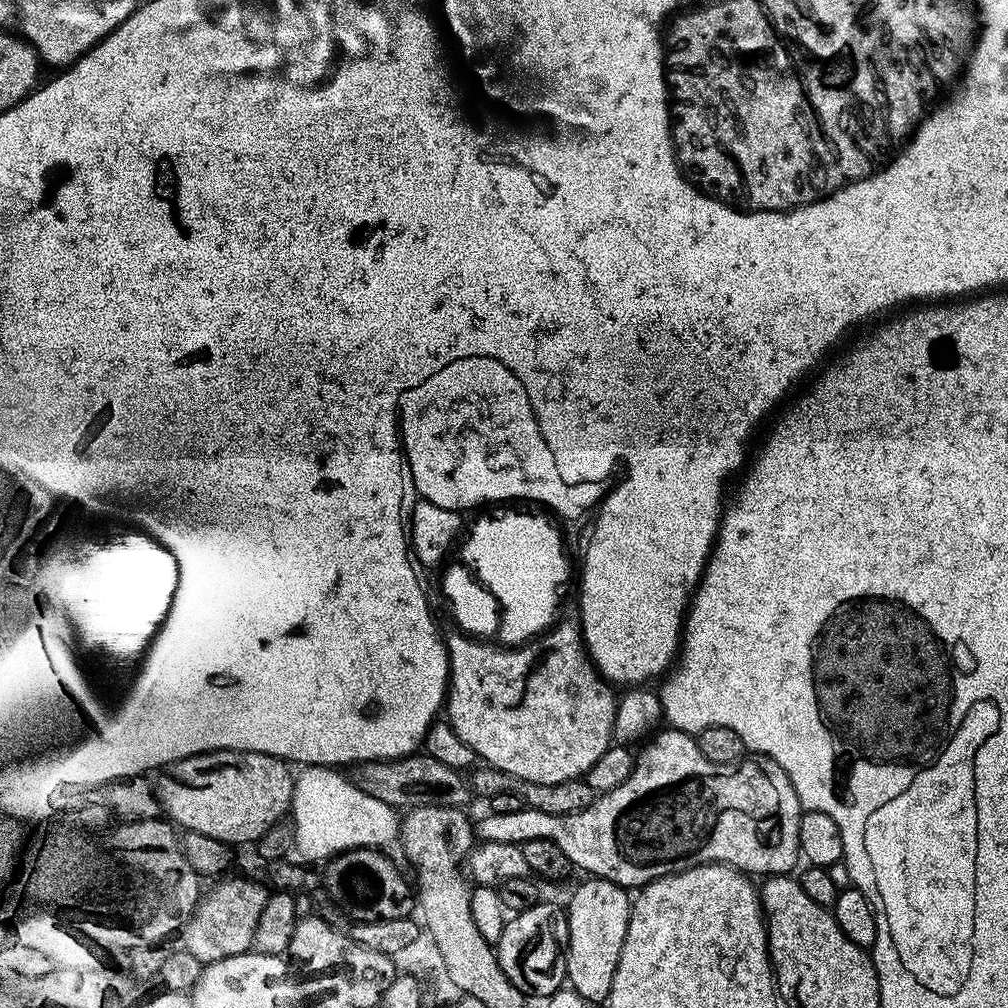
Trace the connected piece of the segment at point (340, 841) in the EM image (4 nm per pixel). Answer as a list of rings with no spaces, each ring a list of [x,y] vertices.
[[[313,764],[301,772],[294,780],[290,817],[297,827],[295,851],[300,851],[305,861],[324,862],[349,848],[383,849],[384,844],[399,837],[401,817],[397,809],[358,790],[347,775],[339,776],[335,767]]]

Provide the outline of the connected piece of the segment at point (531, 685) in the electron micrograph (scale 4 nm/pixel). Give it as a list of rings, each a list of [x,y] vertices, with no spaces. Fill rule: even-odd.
[[[517,591],[514,594],[514,604],[510,604],[512,614],[508,616],[502,596],[494,596],[494,608],[496,608],[496,622],[498,628],[494,632],[482,634],[474,644],[472,642],[455,643],[458,638],[458,626],[442,626],[442,636],[445,641],[452,642],[447,645],[448,649],[448,691],[446,693],[446,723],[470,746],[470,750],[476,752],[477,757],[485,765],[502,770],[511,776],[517,776],[530,782],[566,782],[567,780],[579,780],[587,777],[590,766],[602,758],[602,754],[608,749],[614,740],[616,727],[617,693],[609,681],[603,679],[596,667],[592,665],[584,650],[584,634],[580,630],[580,601],[575,595],[572,596],[525,596]]]

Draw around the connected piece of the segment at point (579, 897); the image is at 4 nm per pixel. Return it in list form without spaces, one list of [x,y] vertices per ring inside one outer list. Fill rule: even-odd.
[[[588,878],[585,884],[580,884],[576,888],[576,893],[572,896],[572,901],[566,904],[566,915],[568,917],[568,975],[566,977],[567,983],[572,986],[580,986],[576,984],[601,984],[607,986],[614,982],[614,970],[618,970],[618,962],[622,954],[622,942],[626,942],[626,930],[628,929],[628,919],[632,913],[632,906],[630,903],[630,896],[625,889],[620,888],[614,882],[609,880],[602,880],[599,878]]]

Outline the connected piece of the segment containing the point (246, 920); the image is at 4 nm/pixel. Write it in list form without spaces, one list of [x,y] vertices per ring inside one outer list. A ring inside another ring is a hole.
[[[231,876],[217,879],[213,883],[216,885],[201,895],[195,912],[182,929],[182,946],[197,956],[204,965],[213,964],[222,958],[240,956],[254,948],[254,932],[258,930],[258,918],[266,907],[270,888],[264,882],[259,884],[244,876]]]

